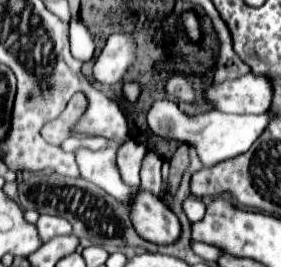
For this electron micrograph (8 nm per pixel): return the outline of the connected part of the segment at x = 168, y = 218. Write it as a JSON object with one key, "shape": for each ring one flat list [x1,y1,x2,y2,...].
{"shape":[[138,194,130,216,138,234,154,244,174,244,182,236,182,226,176,214,154,194]]}

